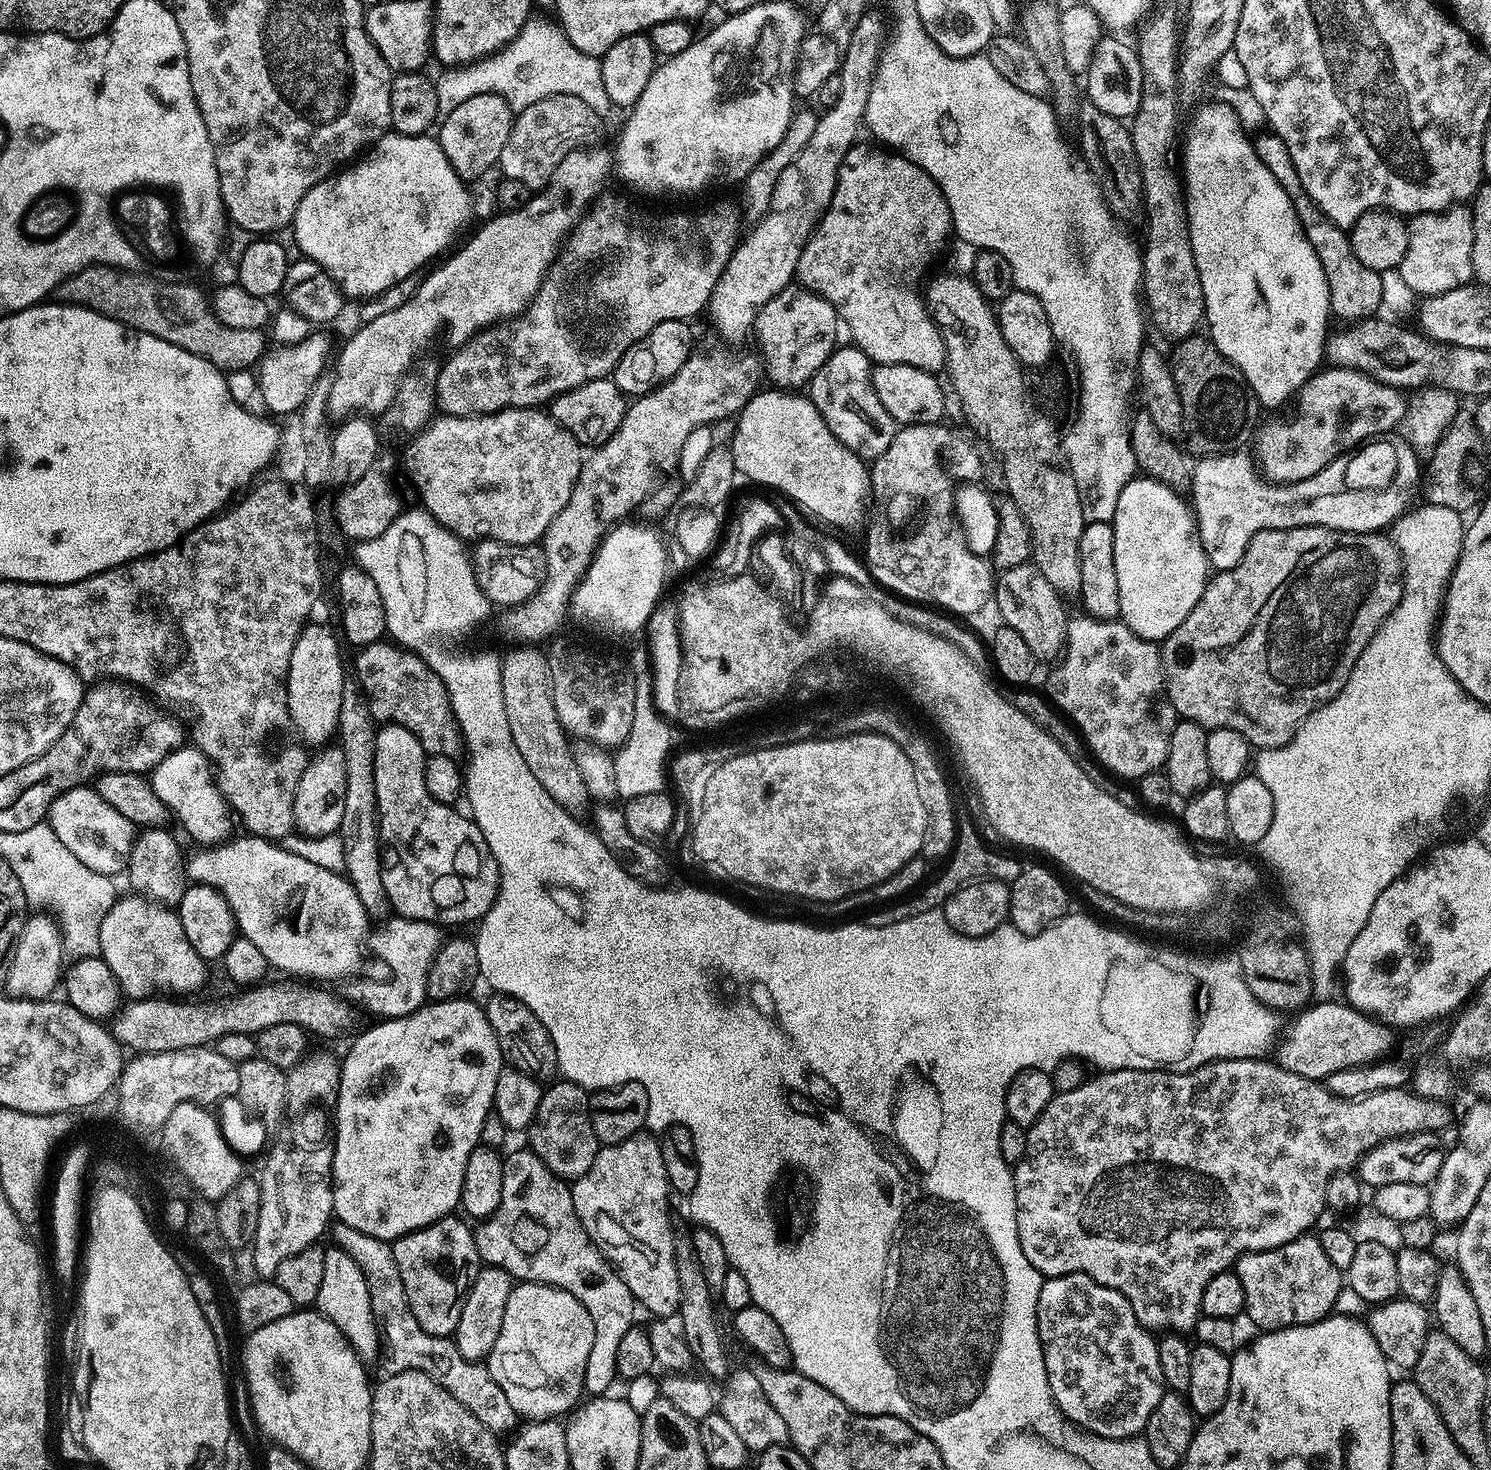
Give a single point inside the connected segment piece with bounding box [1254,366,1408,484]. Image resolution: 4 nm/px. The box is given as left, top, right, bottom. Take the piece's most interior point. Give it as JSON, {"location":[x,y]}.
{"location":[1340,408]}

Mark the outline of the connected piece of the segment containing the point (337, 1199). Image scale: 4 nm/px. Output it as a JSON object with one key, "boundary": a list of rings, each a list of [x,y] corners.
{"boundary":[[[457,998],[457,999],[454,999],[454,1000],[434,1000],[434,1001],[431,1001],[431,1002],[426,1002],[426,1003],[425,1003],[425,1004],[424,1004],[424,1005],[423,1005],[423,1006],[422,1006],[422,1007],[420,1007],[420,1008],[419,1008],[419,1009],[418,1009],[418,1010],[414,1010],[414,1011],[413,1011],[413,1012],[411,1012],[411,1013],[410,1013],[410,1015],[409,1015],[409,1016],[394,1016],[394,1017],[391,1017],[391,1018],[384,1018],[384,1019],[381,1019],[381,1020],[380,1020],[380,1021],[379,1021],[379,1022],[376,1022],[376,1025],[374,1025],[374,1026],[373,1026],[373,1028],[368,1028],[368,1029],[366,1029],[366,1030],[365,1030],[365,1032],[364,1032],[364,1033],[362,1033],[362,1034],[361,1034],[361,1036],[360,1036],[360,1037],[358,1037],[358,1038],[357,1038],[357,1040],[356,1040],[356,1041],[354,1041],[354,1042],[353,1042],[353,1044],[352,1044],[352,1045],[350,1045],[350,1046],[349,1046],[349,1048],[348,1048],[348,1053],[346,1053],[346,1054],[345,1054],[345,1056],[342,1056],[342,1063],[341,1063],[341,1066],[340,1066],[340,1089],[339,1089],[339,1090],[338,1090],[338,1098],[337,1098],[337,1099],[336,1099],[336,1110],[335,1110],[335,1113],[334,1113],[334,1135],[335,1135],[335,1137],[336,1137],[336,1145],[335,1145],[335,1146],[334,1146],[334,1162],[333,1162],[333,1163],[332,1163],[332,1211],[333,1211],[333,1213],[334,1213],[334,1216],[335,1216],[335,1219],[336,1219],[336,1220],[337,1220],[337,1221],[339,1221],[339,1223],[342,1223],[342,1224],[345,1224],[345,1225],[346,1225],[346,1226],[350,1226],[350,1227],[351,1227],[351,1228],[353,1228],[353,1229],[354,1229],[354,1230],[360,1230],[360,1231],[361,1231],[361,1232],[362,1232],[362,1234],[368,1234],[368,1235],[369,1235],[369,1236],[370,1236],[370,1238],[378,1238],[378,1239],[379,1239],[379,1240],[387,1240],[387,1241],[389,1241],[389,1242],[391,1242],[391,1241],[393,1241],[393,1240],[397,1240],[397,1239],[398,1239],[398,1237],[399,1237],[399,1236],[405,1236],[405,1235],[406,1235],[406,1234],[410,1234],[410,1233],[411,1233],[411,1232],[413,1232],[413,1231],[414,1231],[414,1230],[418,1230],[418,1229],[419,1229],[419,1228],[425,1228],[425,1227],[426,1227],[426,1226],[430,1226],[430,1225],[431,1225],[431,1224],[433,1224],[433,1223],[434,1223],[434,1222],[438,1222],[438,1221],[439,1221],[439,1220],[441,1220],[441,1219],[442,1219],[442,1218],[443,1218],[443,1217],[444,1217],[444,1216],[450,1216],[450,1215],[453,1215],[453,1213],[455,1213],[455,1212],[456,1212],[456,1211],[457,1211],[457,1209],[459,1209],[459,1208],[460,1208],[460,1195],[461,1195],[461,1194],[462,1194],[462,1178],[463,1178],[463,1177],[464,1177],[464,1175],[465,1175],[465,1174],[466,1174],[466,1162],[467,1162],[467,1161],[468,1161],[468,1159],[469,1159],[469,1158],[470,1158],[470,1154],[471,1154],[471,1153],[472,1153],[472,1151],[474,1151],[474,1150],[475,1150],[475,1149],[476,1149],[476,1148],[477,1148],[477,1146],[478,1146],[478,1145],[479,1145],[479,1144],[480,1144],[480,1143],[481,1143],[481,1140],[480,1140],[480,1135],[482,1135],[482,1134],[483,1134],[483,1132],[484,1132],[484,1123],[486,1123],[486,1122],[487,1122],[487,1120],[488,1120],[488,1116],[489,1116],[489,1120],[490,1120],[490,1113],[491,1113],[491,1112],[492,1112],[492,1111],[493,1111],[493,1106],[492,1106],[492,1103],[493,1103],[493,1102],[494,1102],[494,1086],[498,1086],[498,1074],[499,1074],[499,1073],[500,1073],[500,1072],[501,1072],[501,1070],[503,1070],[503,1068],[505,1068],[505,1066],[506,1066],[506,1061],[505,1061],[505,1058],[504,1058],[504,1055],[503,1055],[503,1054],[502,1054],[502,1050],[501,1050],[501,1049],[500,1049],[500,1047],[499,1047],[499,1046],[498,1046],[498,1038],[497,1038],[497,1037],[496,1037],[496,1035],[495,1035],[495,1034],[494,1034],[494,1030],[493,1030],[493,1029],[492,1029],[492,1027],[491,1027],[491,1026],[490,1026],[490,1022],[489,1022],[489,1021],[488,1021],[488,1014],[487,1014],[487,1011],[485,1011],[485,1009],[484,1009],[484,1008],[483,1008],[483,1007],[481,1007],[481,1005],[480,1005],[480,1008],[479,1008],[479,1006],[478,1006],[478,1005],[476,1005],[476,1004],[475,1004],[475,1002],[474,1002],[474,1001],[472,1001],[472,1000],[468,1000],[468,999],[472,999],[472,998]]]}

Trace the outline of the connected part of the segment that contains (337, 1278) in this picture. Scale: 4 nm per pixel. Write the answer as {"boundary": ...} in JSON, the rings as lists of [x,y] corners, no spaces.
{"boundary":[[[335,1246],[324,1248],[326,1271],[322,1274],[322,1287],[318,1290],[315,1307],[321,1316],[325,1316],[350,1342],[350,1346],[365,1362],[375,1361],[380,1354],[380,1331],[370,1306],[370,1290],[366,1290],[366,1278],[358,1270],[358,1262],[346,1254],[346,1250]]]}

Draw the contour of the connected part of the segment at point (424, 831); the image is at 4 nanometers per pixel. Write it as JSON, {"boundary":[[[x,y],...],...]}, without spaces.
{"boundary":[[[385,724],[377,731],[374,742],[374,790],[380,839],[382,886],[386,886],[391,911],[407,920],[425,920],[437,926],[479,922],[500,893],[500,867],[476,821],[464,816],[451,804],[435,800],[426,790],[424,747],[397,724]]]}

